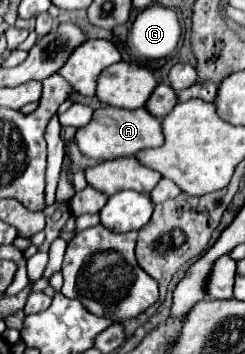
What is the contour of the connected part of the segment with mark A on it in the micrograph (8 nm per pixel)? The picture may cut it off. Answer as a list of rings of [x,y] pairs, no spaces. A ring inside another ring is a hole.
[[[98,108],[94,110],[92,120],[76,130],[74,142],[78,144],[80,152],[88,158],[96,160],[112,160],[112,158],[122,158],[122,156],[134,156],[136,152],[144,148],[156,148],[164,144],[162,136],[162,126],[160,120],[148,114],[144,108],[136,110],[122,110],[122,108]]]

